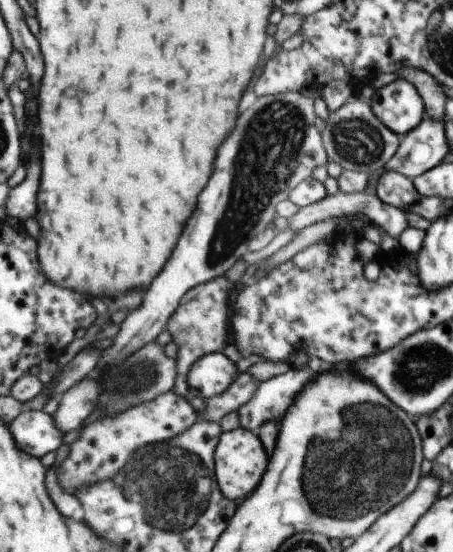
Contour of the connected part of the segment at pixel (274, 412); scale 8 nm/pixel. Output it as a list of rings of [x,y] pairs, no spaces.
[[[291,368],[281,376],[258,383],[257,392],[251,400],[237,409],[240,426],[257,433],[267,421],[278,424],[289,412],[298,394],[313,380],[315,374],[309,370]]]

